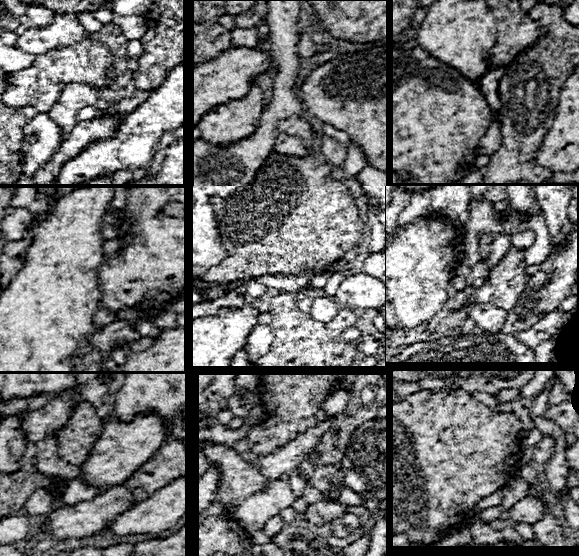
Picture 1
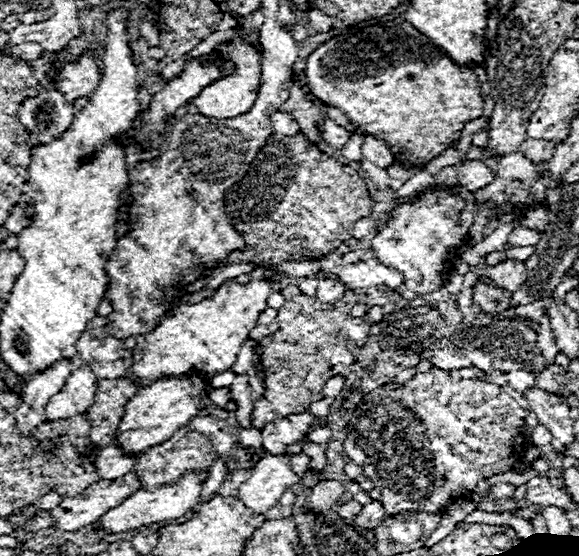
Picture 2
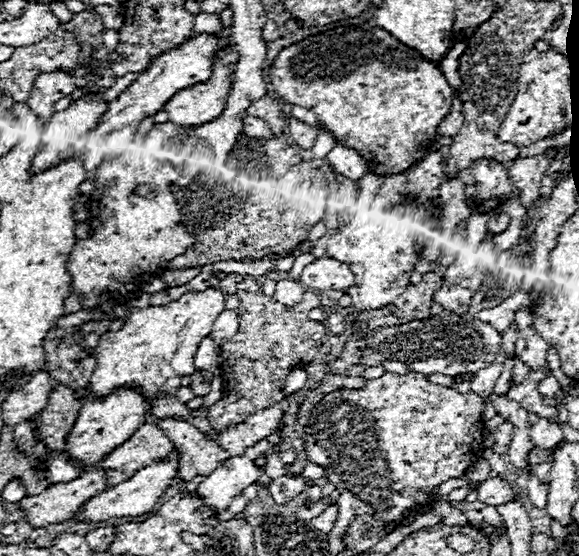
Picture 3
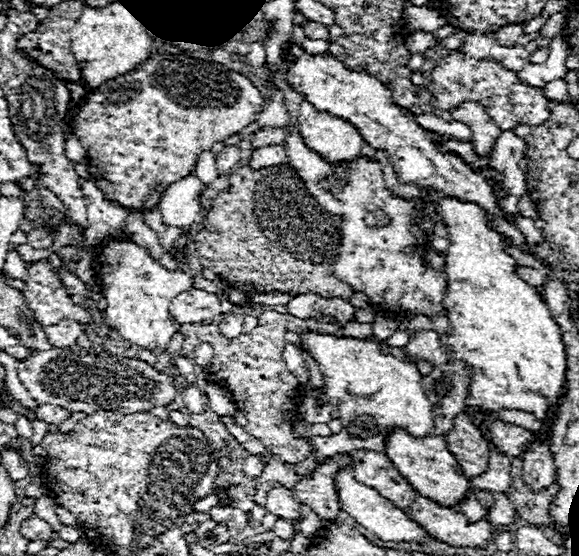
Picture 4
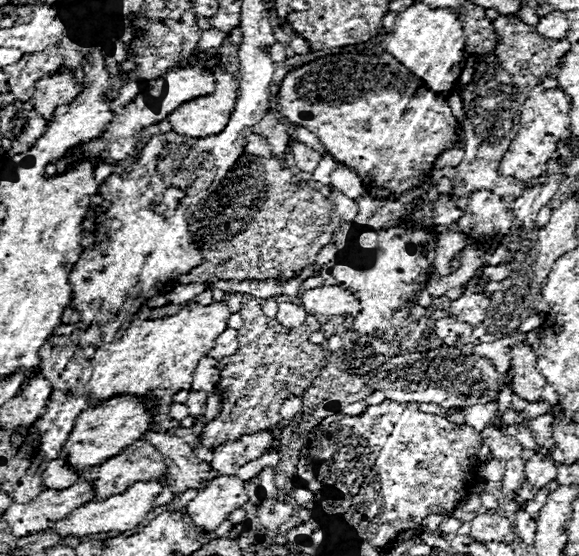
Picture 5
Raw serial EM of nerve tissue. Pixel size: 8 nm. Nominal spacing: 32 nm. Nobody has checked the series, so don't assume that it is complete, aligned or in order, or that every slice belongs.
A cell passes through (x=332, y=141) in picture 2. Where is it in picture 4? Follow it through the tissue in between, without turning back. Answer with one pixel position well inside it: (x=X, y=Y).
(x=226, y=160)

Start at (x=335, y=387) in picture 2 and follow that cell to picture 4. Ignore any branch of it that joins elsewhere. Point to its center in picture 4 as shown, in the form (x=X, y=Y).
(x=219, y=399)

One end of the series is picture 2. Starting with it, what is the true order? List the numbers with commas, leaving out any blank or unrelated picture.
2, 5, 3, 1, 4

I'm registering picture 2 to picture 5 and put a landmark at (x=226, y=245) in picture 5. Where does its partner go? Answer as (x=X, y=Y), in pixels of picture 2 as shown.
(x=260, y=225)

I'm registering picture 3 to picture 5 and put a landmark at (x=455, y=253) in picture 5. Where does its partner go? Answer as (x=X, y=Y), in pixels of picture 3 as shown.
(x=460, y=224)

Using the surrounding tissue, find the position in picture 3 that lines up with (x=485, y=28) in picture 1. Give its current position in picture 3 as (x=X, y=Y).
(x=443, y=6)

